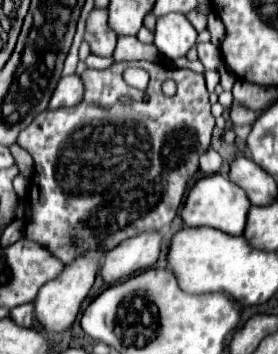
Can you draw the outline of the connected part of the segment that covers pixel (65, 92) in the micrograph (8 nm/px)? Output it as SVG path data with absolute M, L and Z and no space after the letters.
M76 74L62 76L50 98L48 108L56 110L62 106L76 106L82 100L82 92L84 92L84 86L80 82L80 76L76 76Z

